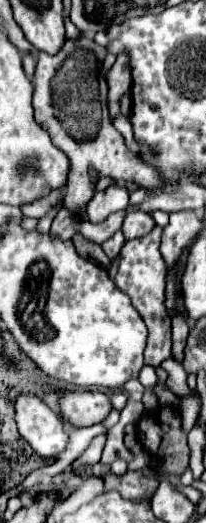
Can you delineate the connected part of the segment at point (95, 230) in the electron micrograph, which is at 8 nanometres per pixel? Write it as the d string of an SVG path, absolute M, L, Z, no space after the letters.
M125 211L109 215L101 225L93 225L93 223L89 223L89 221L83 221L79 233L83 233L83 237L85 237L87 241L93 241L93 243L97 243L97 245L103 245L107 239L113 237L113 233L115 233L117 229L121 229L123 217L125 217Z

